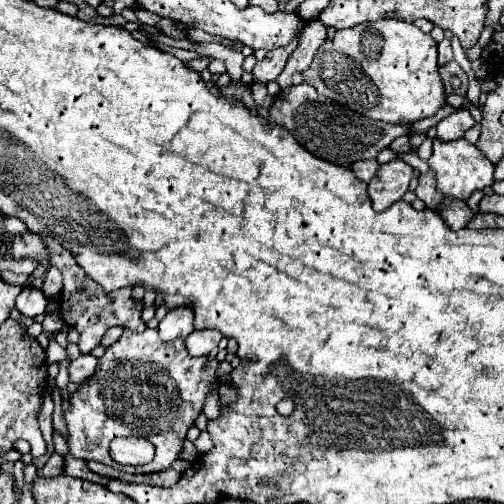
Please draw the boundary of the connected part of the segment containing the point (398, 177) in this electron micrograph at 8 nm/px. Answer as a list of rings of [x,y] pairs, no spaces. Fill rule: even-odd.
[[[396,158],[388,164],[382,164],[376,172],[376,176],[368,182],[368,196],[374,204],[376,210],[386,210],[394,202],[402,200],[404,192],[408,190],[410,178],[412,178],[412,168]]]

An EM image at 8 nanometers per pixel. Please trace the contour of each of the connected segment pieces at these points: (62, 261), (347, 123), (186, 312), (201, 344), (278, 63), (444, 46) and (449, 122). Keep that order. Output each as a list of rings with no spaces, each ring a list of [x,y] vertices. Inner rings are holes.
[[[40,236],[40,238],[44,240],[46,250],[50,252],[50,254],[48,254],[48,262],[50,262],[52,266],[56,266],[56,268],[62,272],[64,288],[62,288],[60,316],[62,316],[62,320],[64,320],[68,326],[72,326],[72,328],[76,328],[76,330],[80,332],[80,340],[78,340],[80,352],[88,354],[92,348],[96,348],[96,346],[100,344],[104,332],[106,332],[108,328],[112,328],[112,326],[124,326],[124,328],[130,328],[130,330],[134,330],[134,332],[146,330],[146,324],[144,324],[142,318],[140,318],[144,304],[142,304],[142,300],[136,302],[136,300],[132,298],[132,288],[130,288],[130,286],[112,292],[106,302],[102,302],[102,298],[96,300],[96,302],[92,302],[92,296],[90,296],[90,294],[94,294],[94,290],[96,290],[94,284],[96,284],[96,282],[84,274],[84,270],[72,260],[72,256],[68,256],[68,252],[64,252],[64,248],[62,248],[54,238],[44,238],[44,236]]]
[[[302,82],[298,86],[288,86],[282,88],[274,104],[268,110],[268,120],[278,118],[278,124],[282,124],[290,134],[314,156],[328,160],[332,164],[348,166],[356,160],[364,158],[376,158],[378,152],[386,146],[390,146],[392,140],[398,136],[410,134],[410,124],[386,124],[386,122],[376,122],[368,116],[362,116],[350,108],[344,108],[336,104],[334,100],[320,96],[310,84]]]
[[[190,306],[186,308],[170,308],[164,320],[160,320],[158,332],[164,342],[176,340],[176,338],[186,338],[194,330],[194,312]]]
[[[194,330],[188,338],[186,338],[186,350],[192,356],[204,356],[210,354],[218,342],[222,340],[222,332],[218,330]]]
[[[294,36],[294,40],[288,46],[270,50],[266,54],[266,58],[254,66],[254,70],[252,70],[254,80],[260,80],[260,82],[272,82],[272,80],[276,80],[276,76],[282,72],[288,56],[294,52],[296,46],[298,46],[298,36]]]
[[[442,40],[440,44],[438,44],[438,64],[440,66],[444,66],[444,64],[448,64],[452,60],[452,46],[450,46],[450,40]]]
[[[460,108],[456,114],[450,114],[448,118],[444,118],[436,130],[438,130],[438,138],[442,142],[452,142],[464,136],[466,130],[470,130],[474,126],[474,118],[470,116],[470,112],[466,108]]]

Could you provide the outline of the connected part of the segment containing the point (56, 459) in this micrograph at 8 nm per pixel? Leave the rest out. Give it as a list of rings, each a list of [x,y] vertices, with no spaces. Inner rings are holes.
[[[54,452],[46,462],[46,466],[38,470],[38,476],[60,476],[62,472],[64,472],[64,458]]]

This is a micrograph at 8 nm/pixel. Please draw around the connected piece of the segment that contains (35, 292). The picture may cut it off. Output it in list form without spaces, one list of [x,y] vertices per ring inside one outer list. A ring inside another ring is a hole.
[[[34,286],[22,288],[22,292],[20,292],[18,298],[16,298],[16,308],[18,308],[18,312],[24,314],[24,316],[30,316],[30,318],[34,318],[34,316],[38,316],[38,314],[44,314],[46,304],[48,304],[48,302],[46,302],[44,294],[42,294],[38,288],[34,288]]]

